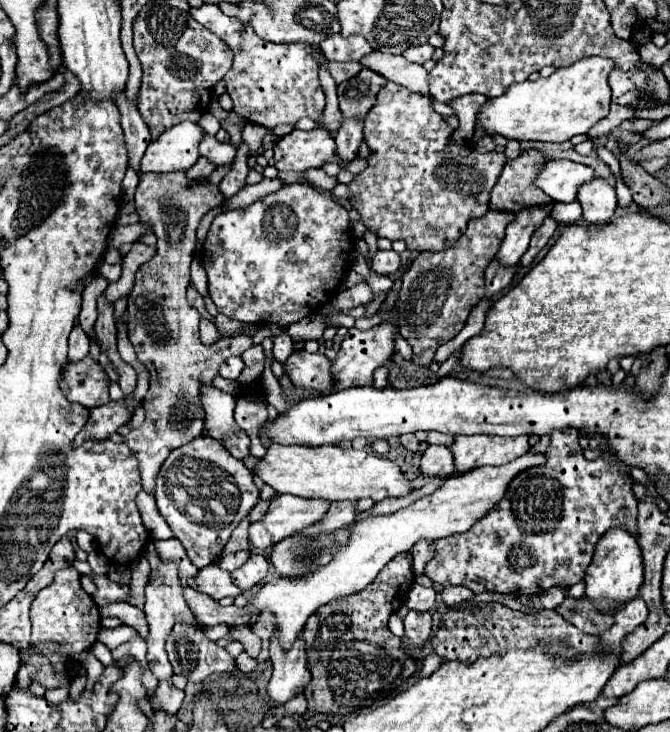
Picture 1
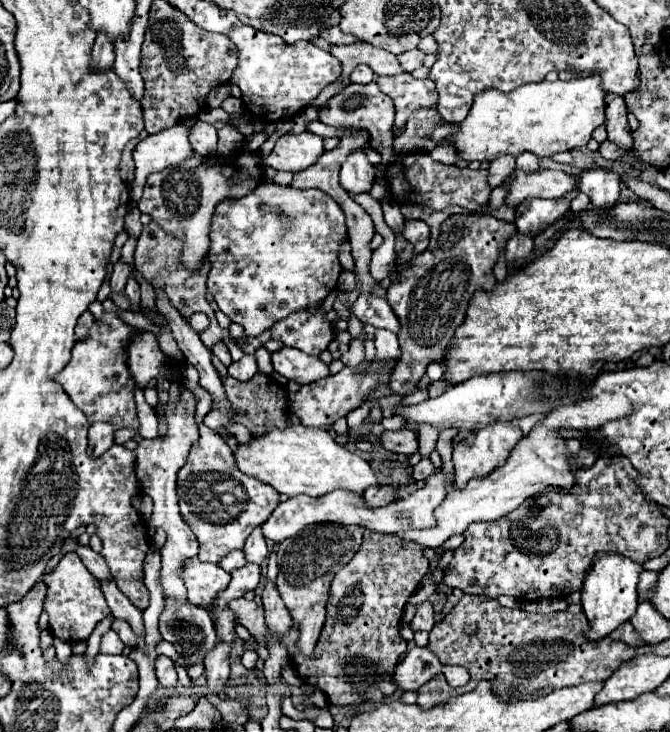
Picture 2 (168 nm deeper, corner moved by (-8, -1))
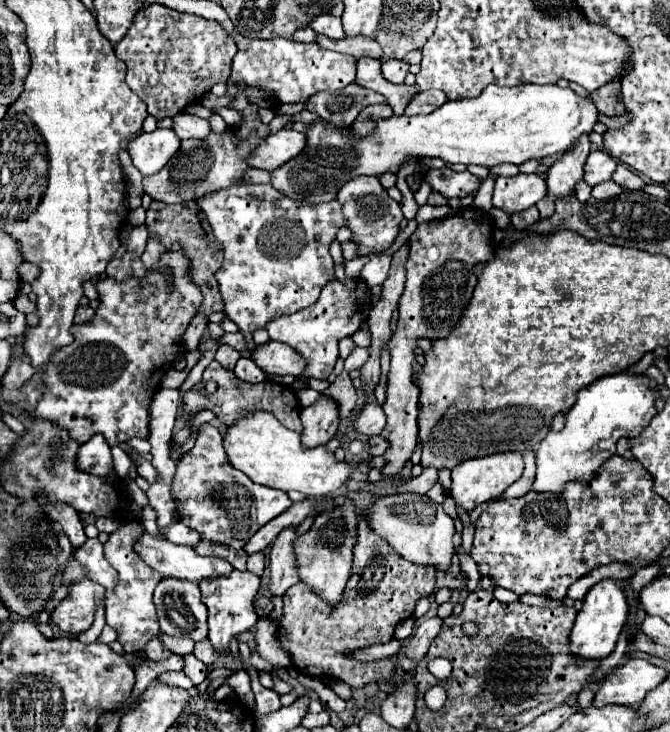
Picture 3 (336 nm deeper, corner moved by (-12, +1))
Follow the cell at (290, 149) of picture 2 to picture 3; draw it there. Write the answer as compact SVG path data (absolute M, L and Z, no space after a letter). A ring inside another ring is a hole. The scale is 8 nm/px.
M280 129L278 133L264 137L264 141L250 153L246 161L250 167L272 171L296 157L304 149L304 145L304 133L298 133L294 129Z

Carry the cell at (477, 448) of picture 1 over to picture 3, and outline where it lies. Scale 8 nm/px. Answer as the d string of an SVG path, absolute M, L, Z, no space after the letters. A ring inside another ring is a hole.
M498 453L490 457L480 457L480 459L470 459L452 469L452 485L450 485L450 495L454 497L456 505L466 509L468 513L476 509L480 503L494 501L498 499L516 479L520 479L524 471L524 461L522 453Z

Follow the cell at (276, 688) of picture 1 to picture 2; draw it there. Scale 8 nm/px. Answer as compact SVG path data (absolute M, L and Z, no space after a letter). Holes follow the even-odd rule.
M320 523L306 527L302 533L282 541L278 545L278 591L280 597L298 625L300 637L296 641L296 649L304 657L312 657L318 635L324 625L328 591L334 575L356 555L362 543L364 527L356 525L340 525L340 523Z

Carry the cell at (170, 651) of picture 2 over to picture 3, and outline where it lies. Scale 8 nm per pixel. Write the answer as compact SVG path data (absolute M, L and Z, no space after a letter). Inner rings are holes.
M184 655L184 661L186 661L186 665L184 665L184 673L192 679L194 687L198 687L198 685L206 679L206 675L208 675L208 667L206 667L202 661L198 661L194 655Z

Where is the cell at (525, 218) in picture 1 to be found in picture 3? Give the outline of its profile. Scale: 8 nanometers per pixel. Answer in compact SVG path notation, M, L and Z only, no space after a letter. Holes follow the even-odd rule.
M580 137L580 141L576 141L576 145L572 145L572 149L568 149L548 171L546 183L548 183L548 193L558 197L568 197L570 193L574 193L576 183L582 179L584 175L584 165L586 165L586 157L592 151L590 147L590 139L588 137Z

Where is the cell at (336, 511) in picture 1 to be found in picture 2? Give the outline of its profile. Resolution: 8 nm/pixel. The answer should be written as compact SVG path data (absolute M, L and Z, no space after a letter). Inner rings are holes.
M370 487L366 493L364 493L364 501L368 503L368 507L384 507L388 505L392 499L394 499L394 487Z

